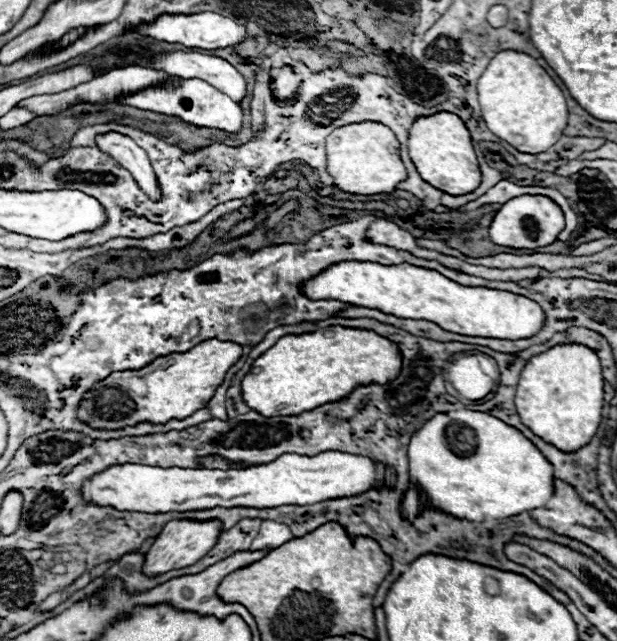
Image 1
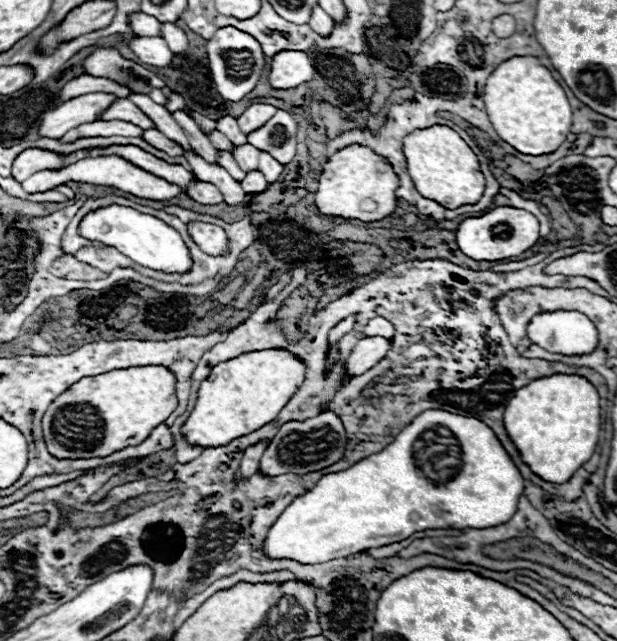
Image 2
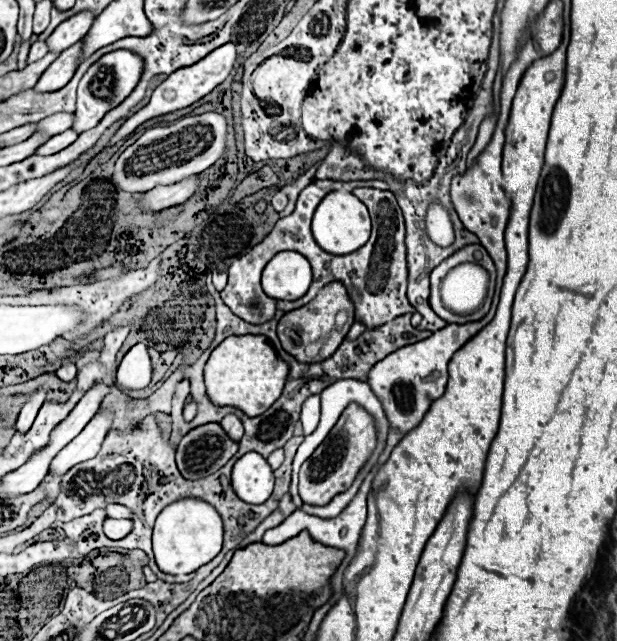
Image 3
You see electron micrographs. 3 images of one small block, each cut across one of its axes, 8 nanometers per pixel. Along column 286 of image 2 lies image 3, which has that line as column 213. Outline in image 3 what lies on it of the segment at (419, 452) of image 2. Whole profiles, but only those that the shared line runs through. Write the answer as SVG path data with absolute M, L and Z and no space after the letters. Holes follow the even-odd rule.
M182 498L168 504L156 518L154 524L154 556L162 572L166 574L190 574L200 566L208 564L222 550L224 524L220 514L200 498Z

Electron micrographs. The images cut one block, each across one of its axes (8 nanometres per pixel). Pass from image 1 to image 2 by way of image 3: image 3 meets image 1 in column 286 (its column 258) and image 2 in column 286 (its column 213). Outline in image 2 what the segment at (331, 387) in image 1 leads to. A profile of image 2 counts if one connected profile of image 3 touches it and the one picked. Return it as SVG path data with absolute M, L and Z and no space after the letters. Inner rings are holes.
M286 350L248 352L216 364L210 376L200 382L196 404L188 420L180 428L184 440L190 446L200 446L206 450L206 448L228 446L228 442L262 428L264 424L276 418L282 406L292 398L296 388L304 382L304 372L306 372L304 362ZM264 382L272 386L274 400L258 398L258 384Z

